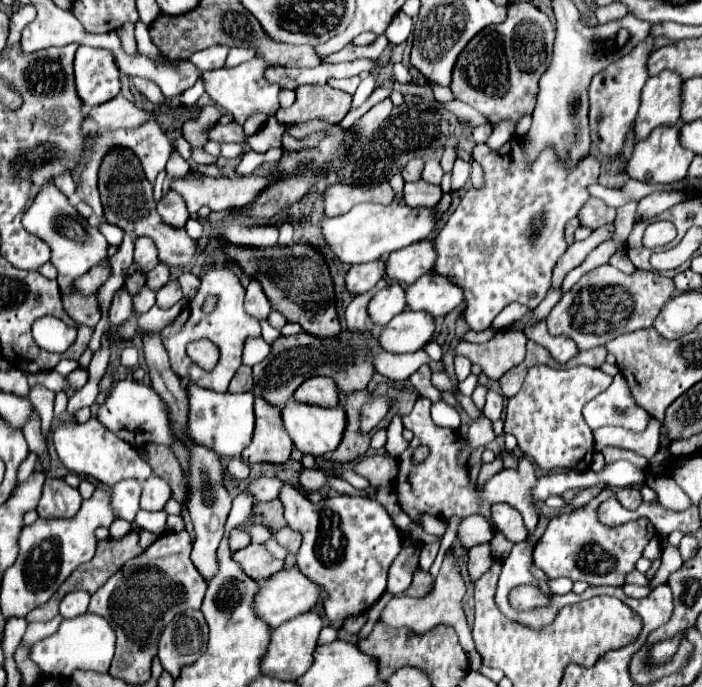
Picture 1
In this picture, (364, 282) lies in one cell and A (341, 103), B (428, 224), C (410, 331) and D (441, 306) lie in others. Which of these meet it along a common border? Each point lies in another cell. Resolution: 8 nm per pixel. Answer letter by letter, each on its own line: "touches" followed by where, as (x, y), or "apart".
A: apart
B: touches (367, 261)
C: apart
D: apart

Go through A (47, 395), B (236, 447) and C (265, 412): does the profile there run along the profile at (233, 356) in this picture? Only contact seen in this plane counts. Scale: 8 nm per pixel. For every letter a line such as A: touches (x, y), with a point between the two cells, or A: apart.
A: apart
B: touches (205, 388)
C: apart

